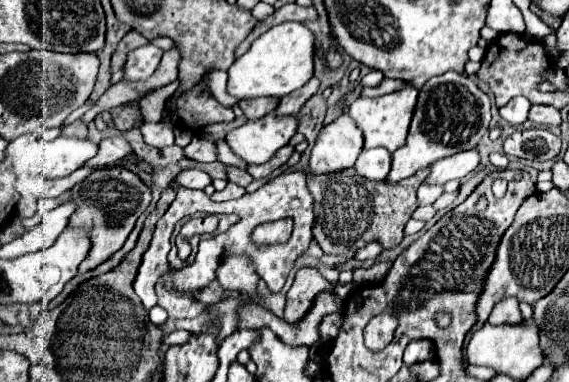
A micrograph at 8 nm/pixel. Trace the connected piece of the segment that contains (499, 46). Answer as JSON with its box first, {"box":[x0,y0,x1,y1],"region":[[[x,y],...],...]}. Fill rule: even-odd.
{"box":[477,33,553,107],"region":[[[503,33],[497,41],[493,41],[489,45],[489,49],[481,61],[481,69],[479,69],[477,77],[481,81],[489,83],[489,87],[495,95],[497,107],[507,105],[507,101],[517,95],[527,97],[531,103],[551,105],[553,101],[547,95],[543,95],[541,91],[537,91],[537,87],[535,87],[541,81],[541,71],[549,65],[551,65],[551,61],[549,61],[549,55],[547,55],[545,47],[541,45],[541,41],[533,41],[523,33],[521,35],[519,33]],[[543,97],[547,97],[547,99],[543,99]]]}

